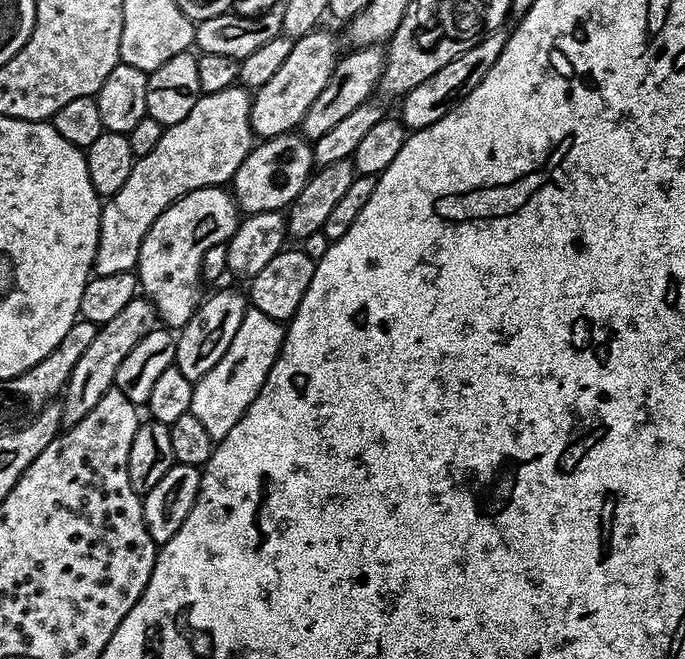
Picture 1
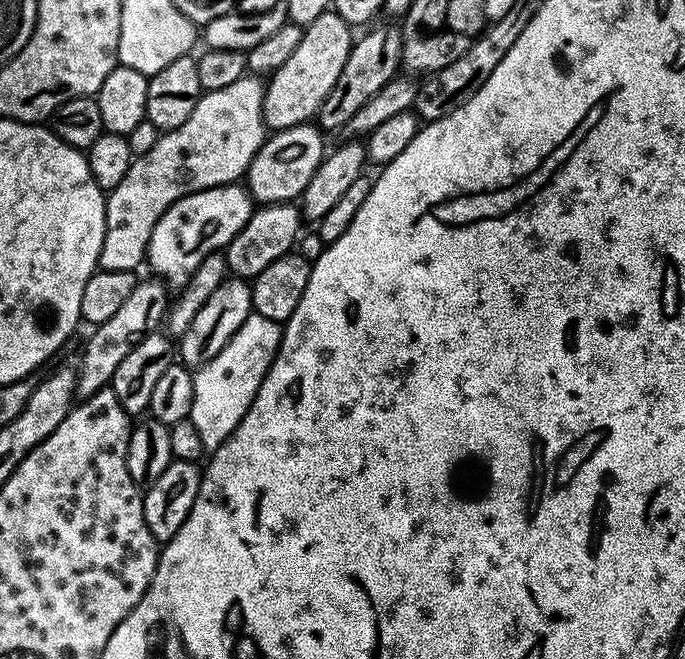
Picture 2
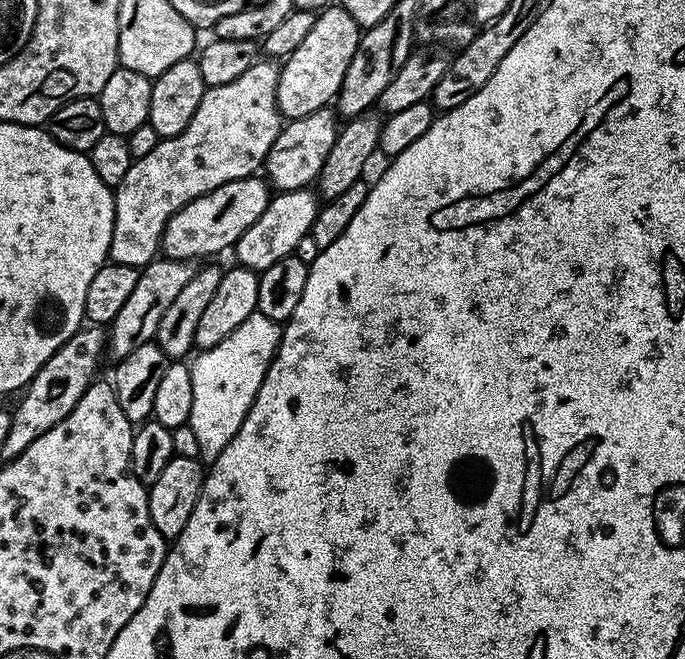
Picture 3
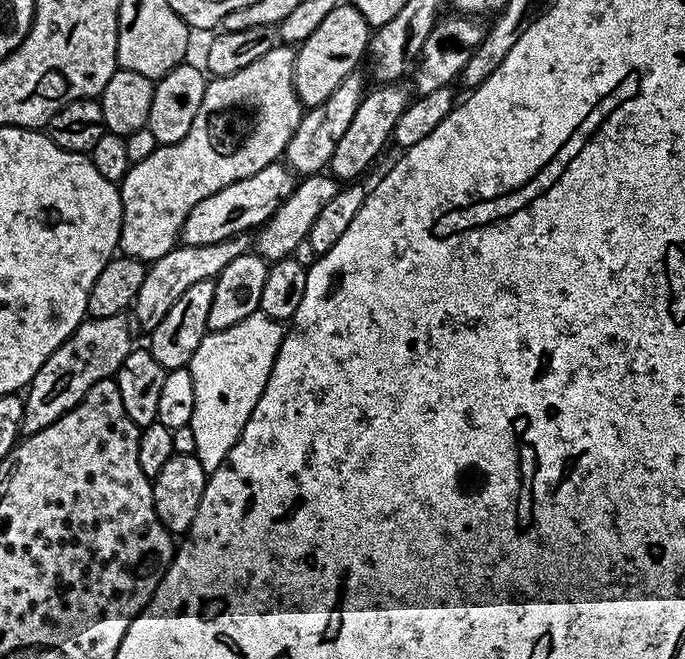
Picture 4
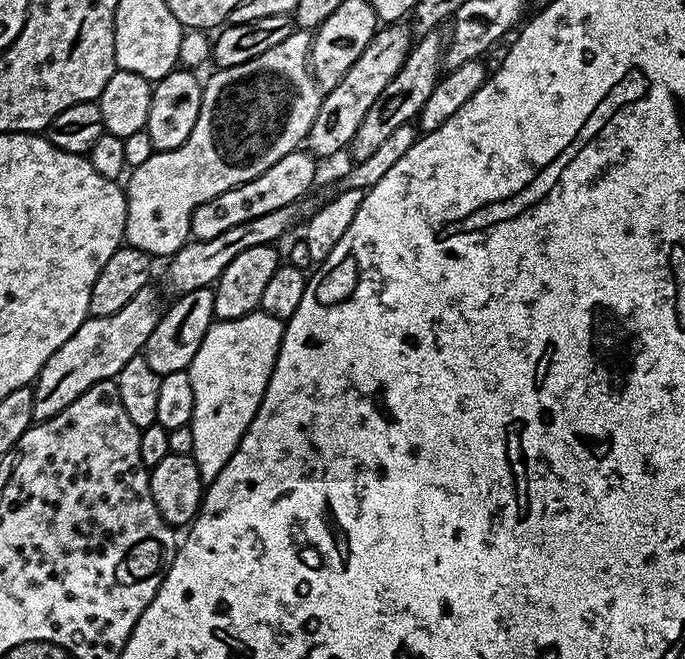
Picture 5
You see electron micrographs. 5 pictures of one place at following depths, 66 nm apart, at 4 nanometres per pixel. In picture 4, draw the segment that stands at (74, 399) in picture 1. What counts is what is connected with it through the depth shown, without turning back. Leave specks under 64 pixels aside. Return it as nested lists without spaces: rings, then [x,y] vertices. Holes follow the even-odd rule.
[[[241,234],[231,236],[229,240],[214,242],[210,246],[190,246],[181,243],[179,246],[171,248],[166,254],[162,254],[162,258],[151,261],[142,278],[142,290],[138,290],[130,309],[130,316],[133,316],[131,319],[134,324],[134,319],[136,319],[135,327],[137,329],[140,327],[144,334],[151,334],[158,326],[158,322],[162,322],[162,318],[166,318],[170,306],[174,306],[174,302],[178,302],[178,298],[182,298],[182,293],[190,286],[194,286],[194,282],[215,280],[232,259],[247,253],[249,248],[249,237]]]

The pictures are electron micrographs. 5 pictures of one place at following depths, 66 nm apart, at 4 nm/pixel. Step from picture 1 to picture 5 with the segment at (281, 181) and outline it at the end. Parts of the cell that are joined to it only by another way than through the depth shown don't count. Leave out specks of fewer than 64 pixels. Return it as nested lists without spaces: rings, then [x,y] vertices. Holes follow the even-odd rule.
[[[397,22],[381,27],[376,37],[366,46],[366,50],[362,50],[358,62],[354,62],[354,66],[346,70],[342,82],[338,82],[334,90],[323,93],[314,126],[308,131],[306,141],[307,151],[313,156],[336,156],[343,148],[345,151],[351,145],[358,126],[362,124],[362,118],[366,118],[366,110],[374,106],[382,90],[386,90],[386,86],[394,78],[394,74],[398,74],[398,70],[404,65],[404,59],[408,57],[414,36],[411,31],[408,33],[404,26]]]

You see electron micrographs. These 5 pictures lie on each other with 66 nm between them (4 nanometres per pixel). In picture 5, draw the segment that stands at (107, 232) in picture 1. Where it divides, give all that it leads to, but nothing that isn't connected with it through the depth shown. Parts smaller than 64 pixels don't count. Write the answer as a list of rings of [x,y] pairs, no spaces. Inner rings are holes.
[[[294,30],[290,38],[278,42],[278,46],[242,62],[242,66],[216,68],[209,80],[203,81],[202,110],[198,110],[198,122],[190,130],[190,138],[182,146],[165,152],[153,151],[142,166],[127,173],[126,226],[124,244],[142,250],[153,258],[171,258],[192,236],[192,215],[198,206],[226,194],[231,188],[241,188],[246,182],[258,178],[278,158],[297,151],[307,141],[308,131],[314,126],[314,118],[320,109],[322,93],[312,70],[308,67],[308,52],[312,48],[313,33],[308,30]]]

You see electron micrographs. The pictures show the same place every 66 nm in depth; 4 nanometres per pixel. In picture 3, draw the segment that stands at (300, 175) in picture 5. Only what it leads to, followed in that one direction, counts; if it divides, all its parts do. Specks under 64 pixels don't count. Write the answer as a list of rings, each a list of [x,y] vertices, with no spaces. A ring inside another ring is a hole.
[[[253,174],[247,180],[235,180],[218,186],[205,196],[194,198],[186,206],[179,208],[166,222],[162,252],[170,260],[196,262],[199,256],[212,258],[223,248],[231,249],[236,240],[250,226],[257,222],[266,210],[270,199],[270,188],[259,175]]]

